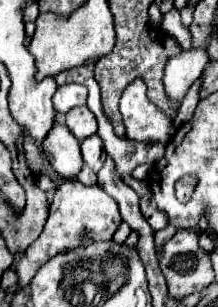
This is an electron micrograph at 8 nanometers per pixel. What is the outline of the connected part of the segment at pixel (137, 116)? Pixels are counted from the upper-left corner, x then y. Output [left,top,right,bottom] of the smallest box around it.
[120,78,172,142]

